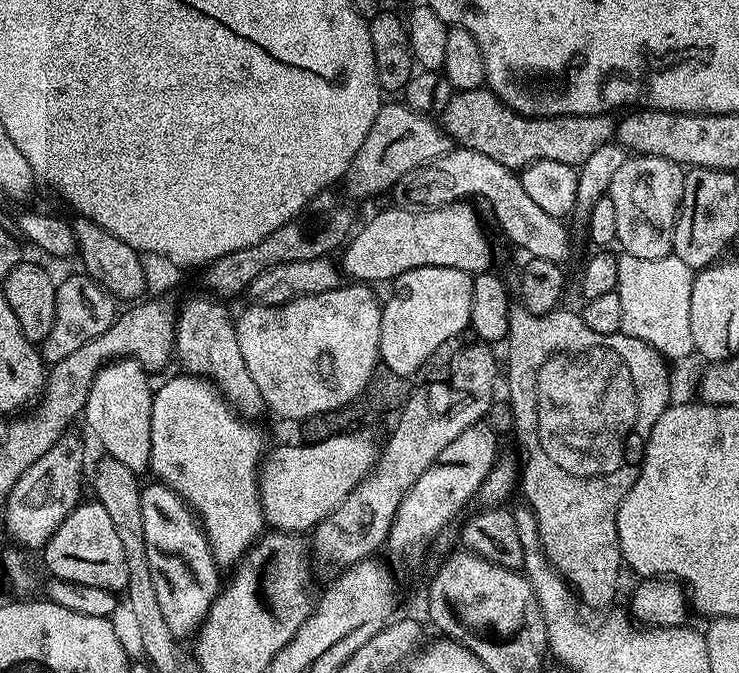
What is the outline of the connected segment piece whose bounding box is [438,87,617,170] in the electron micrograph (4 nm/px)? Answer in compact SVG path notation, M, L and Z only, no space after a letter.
M487 87L456 92L439 113L443 131L459 147L478 150L494 162L513 170L523 170L539 160L566 162L579 166L601 146L613 143L617 121L611 115L603 116L524 116L500 101Z

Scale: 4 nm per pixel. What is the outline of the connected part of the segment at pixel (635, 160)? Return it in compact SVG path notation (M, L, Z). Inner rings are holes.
M629 155L622 166L618 166L614 178L608 187L608 197L614 202L614 214L618 217L618 234L616 244L625 252L637 258L660 259L672 255L672 239L676 215L682 202L682 186L685 169L678 162L670 162L670 158L657 156Z

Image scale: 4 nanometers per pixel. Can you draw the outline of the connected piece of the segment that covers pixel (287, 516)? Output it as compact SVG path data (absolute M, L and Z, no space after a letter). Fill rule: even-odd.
M344 432L341 436L328 436L325 440L316 440L313 444L284 444L281 448L276 448L267 453L261 463L260 470L260 505L264 507L264 519L269 529L277 532L290 532L293 534L304 534L309 530L315 529L330 514L334 514L334 510L338 510L346 498L351 495L352 491L363 482L369 472L376 467L378 461L378 444L376 448L376 440L368 432Z

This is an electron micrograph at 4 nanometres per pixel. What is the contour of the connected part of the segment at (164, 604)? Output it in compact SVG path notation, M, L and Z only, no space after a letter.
M152 482L142 491L142 530L146 530L146 558L150 562L162 618L166 618L170 634L177 638L195 637L222 587L221 569L212 556L208 537L187 502L159 482Z

